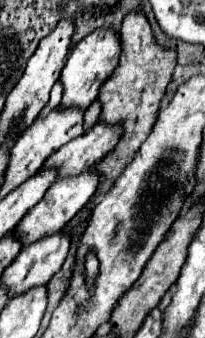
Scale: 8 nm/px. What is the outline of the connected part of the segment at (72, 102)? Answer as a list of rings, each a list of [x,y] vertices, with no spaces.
[[[95,30],[91,36],[85,36],[69,54],[65,68],[61,70],[59,82],[63,84],[63,100],[59,108],[79,108],[85,110],[99,92],[99,86],[111,76],[119,60],[119,36],[111,30]]]

